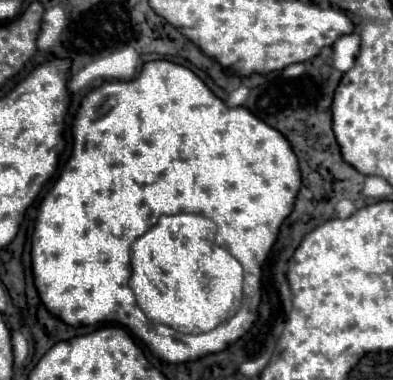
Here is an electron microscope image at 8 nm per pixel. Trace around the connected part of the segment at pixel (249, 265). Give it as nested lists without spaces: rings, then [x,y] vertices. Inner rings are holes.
[[[148,61],[144,63],[140,75],[132,81],[104,81],[100,87],[92,89],[80,103],[76,117],[72,121],[72,157],[70,161],[62,167],[52,191],[46,195],[46,199],[40,205],[40,213],[36,217],[36,225],[34,225],[34,235],[32,235],[32,271],[34,271],[34,285],[36,291],[42,299],[42,303],[46,305],[46,309],[56,315],[58,319],[62,319],[68,325],[74,323],[102,323],[102,321],[110,321],[110,323],[118,323],[124,325],[124,317],[126,317],[126,329],[132,331],[140,341],[144,341],[156,357],[168,361],[168,363],[184,363],[184,361],[194,361],[198,357],[204,357],[208,353],[218,353],[222,349],[226,349],[230,343],[234,343],[236,339],[240,339],[256,321],[258,317],[258,305],[260,305],[260,277],[262,277],[262,263],[268,257],[268,251],[272,249],[272,243],[276,241],[276,231],[280,229],[280,223],[288,217],[288,211],[292,211],[292,203],[296,199],[296,191],[300,189],[300,171],[298,171],[298,163],[296,163],[296,155],[294,151],[288,147],[288,141],[284,139],[284,135],[280,135],[276,129],[268,127],[262,119],[256,119],[256,115],[252,115],[248,109],[244,107],[224,107],[224,103],[214,97],[214,93],[188,69],[182,65],[176,65],[172,61]],[[176,213],[202,213],[204,217],[212,219],[218,227],[218,243],[222,247],[226,247],[244,267],[244,305],[232,319],[224,321],[222,325],[218,325],[216,329],[208,331],[208,333],[200,333],[200,335],[180,335],[176,331],[172,331],[170,327],[164,327],[164,331],[152,331],[154,323],[150,323],[142,313],[140,307],[134,301],[134,293],[128,287],[130,281],[130,245],[144,235],[144,231],[148,231],[148,227],[156,225],[156,219],[160,215],[176,215]]]

